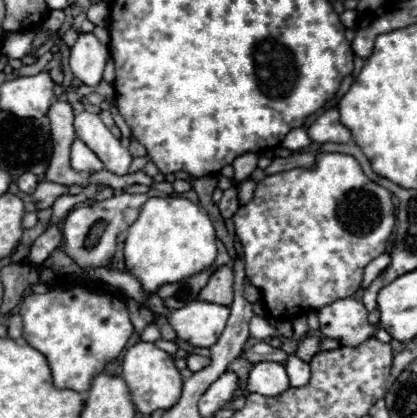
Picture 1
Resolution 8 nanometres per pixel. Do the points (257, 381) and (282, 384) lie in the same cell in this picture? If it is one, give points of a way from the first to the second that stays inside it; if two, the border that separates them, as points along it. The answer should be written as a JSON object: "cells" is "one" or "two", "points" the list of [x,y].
{"cells":"one","points":[[270,385]]}

